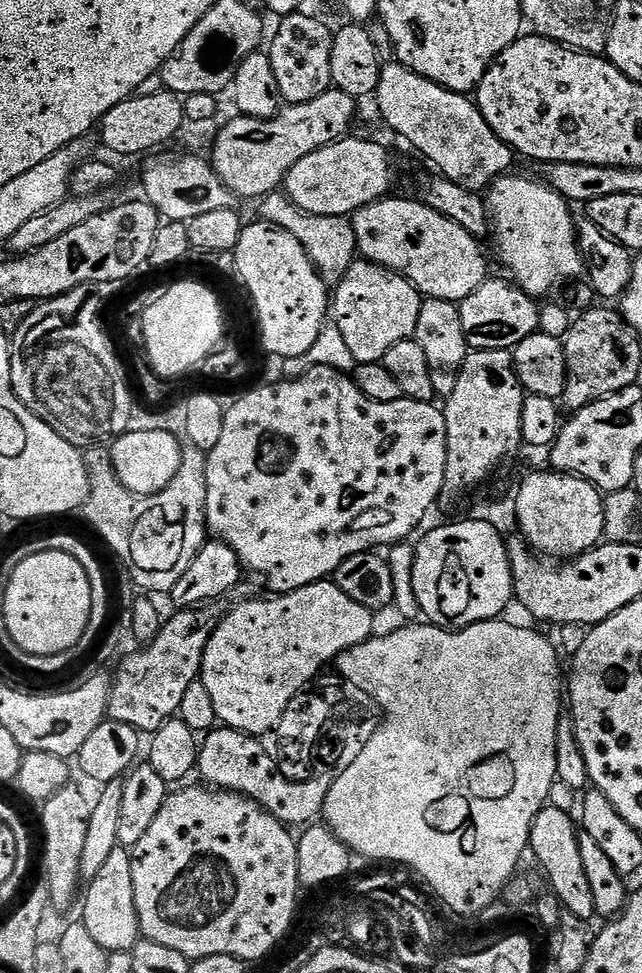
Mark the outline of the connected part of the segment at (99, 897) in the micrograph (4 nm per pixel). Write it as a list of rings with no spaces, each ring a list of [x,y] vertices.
[[[116,848],[108,861],[105,861],[105,865],[98,870],[98,874],[87,883],[85,894],[82,922],[93,935],[94,942],[108,953],[118,950],[131,951],[141,935],[140,923],[137,922],[137,908],[134,906],[131,853],[127,849]]]

